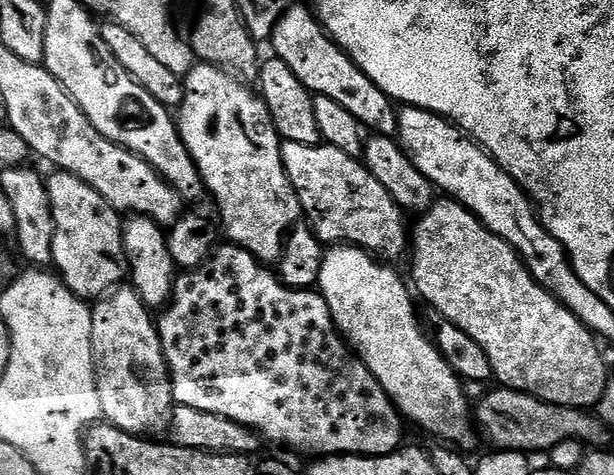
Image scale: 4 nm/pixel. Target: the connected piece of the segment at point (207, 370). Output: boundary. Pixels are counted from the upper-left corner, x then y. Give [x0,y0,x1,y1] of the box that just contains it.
[156,244,402,456]

